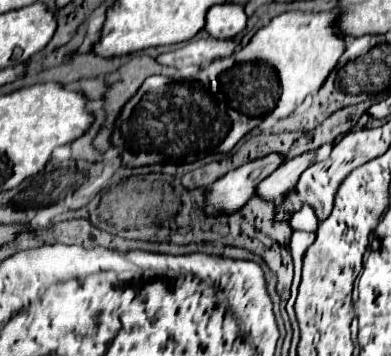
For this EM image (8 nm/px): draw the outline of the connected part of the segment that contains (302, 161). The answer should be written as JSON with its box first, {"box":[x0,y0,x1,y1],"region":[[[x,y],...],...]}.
{"box":[257,149,319,201],"region":[[[319,149],[313,151],[313,155],[297,155],[297,159],[285,161],[277,171],[273,171],[267,179],[259,183],[257,195],[263,197],[265,201],[271,201],[291,191],[297,185],[297,179],[301,177],[301,173],[315,163],[317,155],[319,155]]]}

